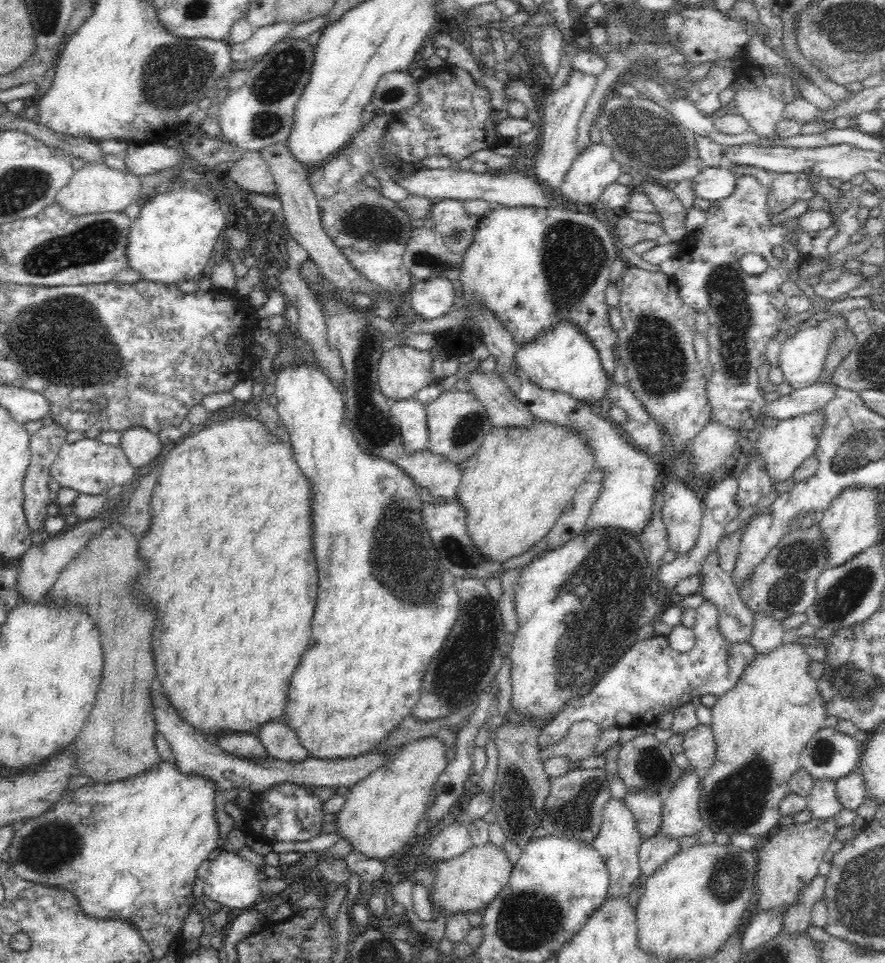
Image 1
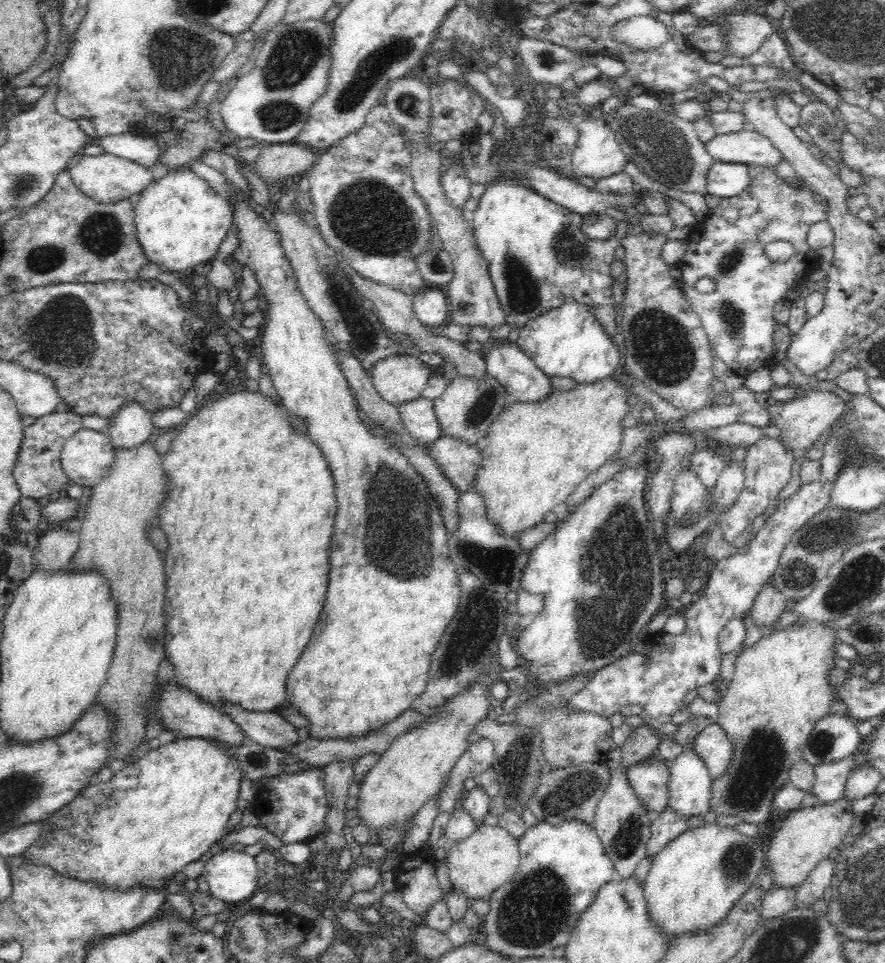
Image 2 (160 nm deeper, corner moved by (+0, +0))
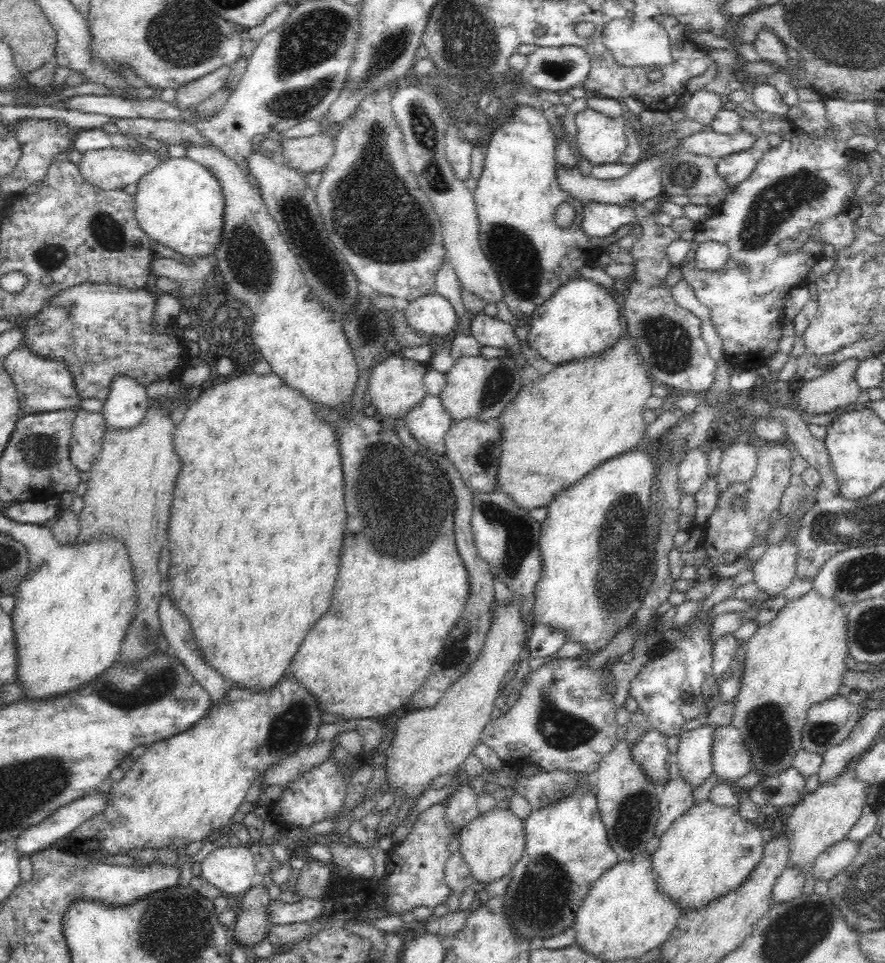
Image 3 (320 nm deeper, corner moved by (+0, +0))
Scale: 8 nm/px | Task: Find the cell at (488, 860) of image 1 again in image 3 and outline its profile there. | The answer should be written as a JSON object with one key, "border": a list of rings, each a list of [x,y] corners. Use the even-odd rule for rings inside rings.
{"border":[[[495,806],[489,812],[480,812],[474,820],[464,825],[460,832],[459,851],[472,872],[477,886],[489,885],[492,881],[508,875],[520,860],[525,850],[524,820],[509,807]]]}

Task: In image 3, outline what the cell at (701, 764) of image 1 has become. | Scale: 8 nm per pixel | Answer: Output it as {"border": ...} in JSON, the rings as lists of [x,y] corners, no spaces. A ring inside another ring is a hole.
{"border":[[[732,724],[714,731],[711,750],[713,772],[720,778],[733,782],[754,770],[752,753],[742,733]]]}

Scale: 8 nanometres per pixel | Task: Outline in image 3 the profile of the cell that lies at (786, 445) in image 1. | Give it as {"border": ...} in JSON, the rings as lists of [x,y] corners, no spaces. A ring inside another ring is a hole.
{"border":[[[846,358],[826,370],[824,374],[808,380],[799,388],[795,405],[798,412],[808,414],[831,414],[847,409],[849,404],[858,401],[862,388],[856,382],[855,372],[861,358]]]}

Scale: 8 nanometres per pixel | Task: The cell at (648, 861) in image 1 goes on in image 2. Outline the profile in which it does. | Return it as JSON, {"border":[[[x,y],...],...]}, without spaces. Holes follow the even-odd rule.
{"border":[[[668,806],[664,811],[658,814],[655,821],[652,821],[651,837],[647,844],[647,854],[656,856],[670,840],[674,840],[688,824],[688,818],[672,811]]]}

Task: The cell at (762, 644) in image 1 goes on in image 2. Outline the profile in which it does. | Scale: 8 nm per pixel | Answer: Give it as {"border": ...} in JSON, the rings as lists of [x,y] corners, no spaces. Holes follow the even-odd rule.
{"border":[[[773,574],[768,578],[768,582],[760,588],[751,608],[752,618],[763,634],[772,632],[770,630],[772,622],[786,609],[786,603],[789,601],[784,594],[775,588],[775,584],[771,581],[772,577]]]}

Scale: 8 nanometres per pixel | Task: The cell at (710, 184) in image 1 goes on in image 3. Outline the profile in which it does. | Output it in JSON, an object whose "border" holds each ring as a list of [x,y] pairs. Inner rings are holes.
{"border":[[[740,150],[717,159],[717,170],[725,177],[729,190],[752,174],[757,165],[757,158],[752,150]]]}

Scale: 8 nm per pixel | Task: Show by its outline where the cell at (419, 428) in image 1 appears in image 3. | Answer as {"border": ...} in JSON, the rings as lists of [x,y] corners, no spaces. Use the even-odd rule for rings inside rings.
{"border":[[[427,395],[404,419],[410,435],[419,445],[445,456],[445,438],[453,418],[442,405],[440,396]]]}

